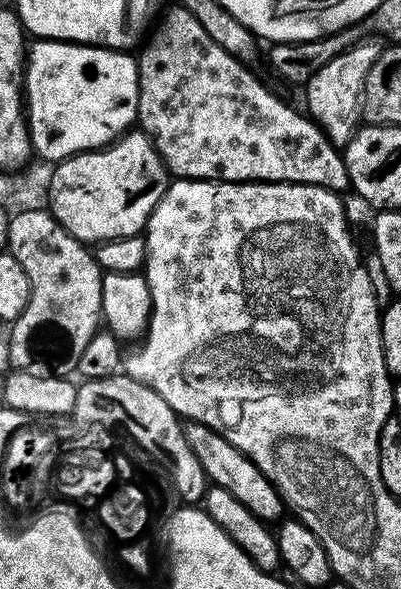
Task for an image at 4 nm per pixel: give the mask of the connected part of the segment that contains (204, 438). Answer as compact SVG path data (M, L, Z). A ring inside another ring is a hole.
M198 422L187 423L184 432L189 446L196 454L197 459L200 460L200 464L207 474L207 479L211 483L232 492L250 512L262 521L273 522L272 520L276 519L279 521L283 517L281 514L283 511L285 512L286 508L282 498L250 458L244 457L234 445L224 440L221 434L200 425Z

